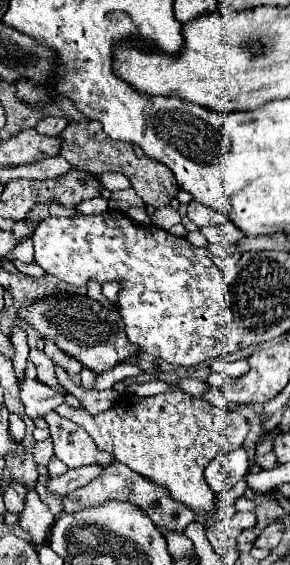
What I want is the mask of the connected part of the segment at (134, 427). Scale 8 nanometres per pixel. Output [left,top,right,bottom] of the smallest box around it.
[55,392,248,516]

